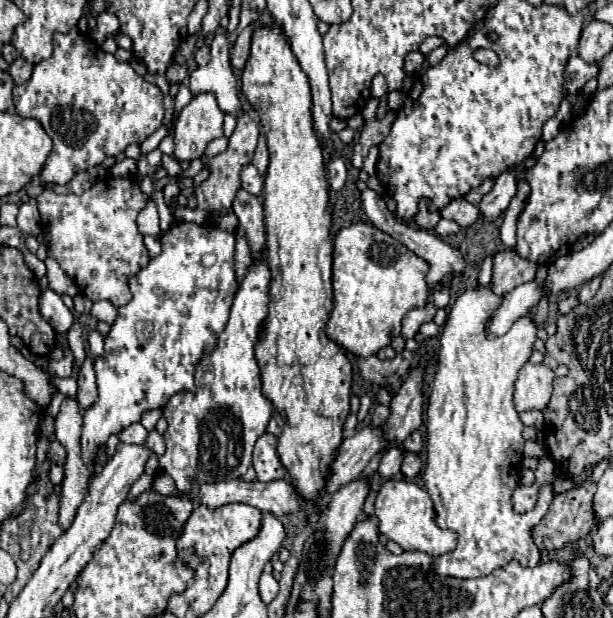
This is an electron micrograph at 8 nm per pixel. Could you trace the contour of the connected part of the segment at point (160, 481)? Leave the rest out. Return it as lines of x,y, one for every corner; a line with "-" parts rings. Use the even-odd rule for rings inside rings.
160,472
160,474
156,474
156,476
154,476
154,486
152,486
152,490
160,492
160,494
166,494
166,496
170,496
170,494
174,494
174,492
176,492
172,478
170,478
170,476
166,476
164,472

